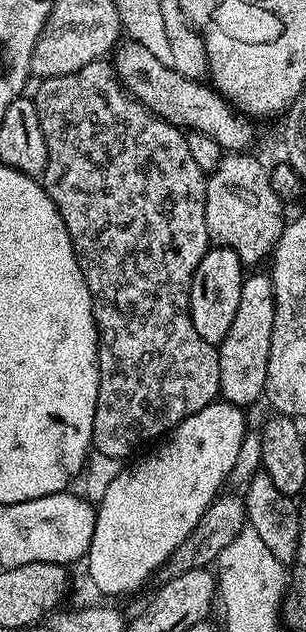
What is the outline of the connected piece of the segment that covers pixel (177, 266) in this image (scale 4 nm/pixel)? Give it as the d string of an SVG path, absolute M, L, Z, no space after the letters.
M96 59L83 65L83 69L75 69L75 73L42 79L36 85L38 86L37 95L34 94L32 100L39 109L39 125L43 125L43 141L47 141L47 165L43 176L43 186L51 197L51 201L59 209L63 217L63 225L71 237L71 245L75 249L79 269L91 293L93 320L97 322L99 397L95 405L91 447L92 450L105 453L108 457L125 461L134 454L132 451L136 447L149 442L152 444L168 436L174 427L178 427L187 417L191 417L191 413L199 413L199 409L214 402L221 394L217 347L203 341L203 337L195 333L195 325L191 321L189 312L189 290L193 284L193 274L195 269L199 269L199 261L203 261L203 257L209 252L211 246L207 233L207 209L205 208L207 172L199 169L197 162L192 159L191 149L187 149L186 132L182 128L174 127L166 119L160 119L158 115L146 111L142 103L138 103L132 95L128 94L121 86L112 62Z

